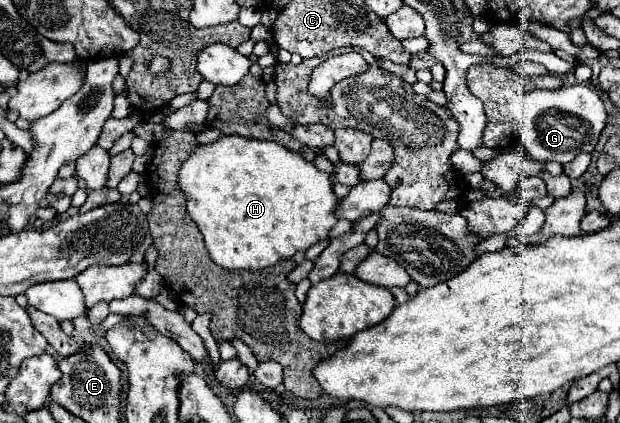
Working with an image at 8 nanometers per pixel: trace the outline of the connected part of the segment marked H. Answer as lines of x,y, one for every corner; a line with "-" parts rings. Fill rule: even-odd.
223,136
217,142
205,144
203,148
199,146
181,166
179,184
187,194
187,212
193,218
193,222
199,226
199,232
203,234
205,248
207,248
211,260
215,264
219,264
221,268
227,268
227,270
261,270
261,268
275,266
279,260
293,258
297,252
305,252
313,244
317,244
321,240
327,240
331,228
339,220
337,212
335,212
337,206
339,206
339,198
333,192
331,176
327,172
321,172
319,168
315,168
311,162
307,162
299,152
293,152
293,150
285,148
283,144
277,144
277,142
271,142
271,140
249,140
249,138
241,138
241,136

